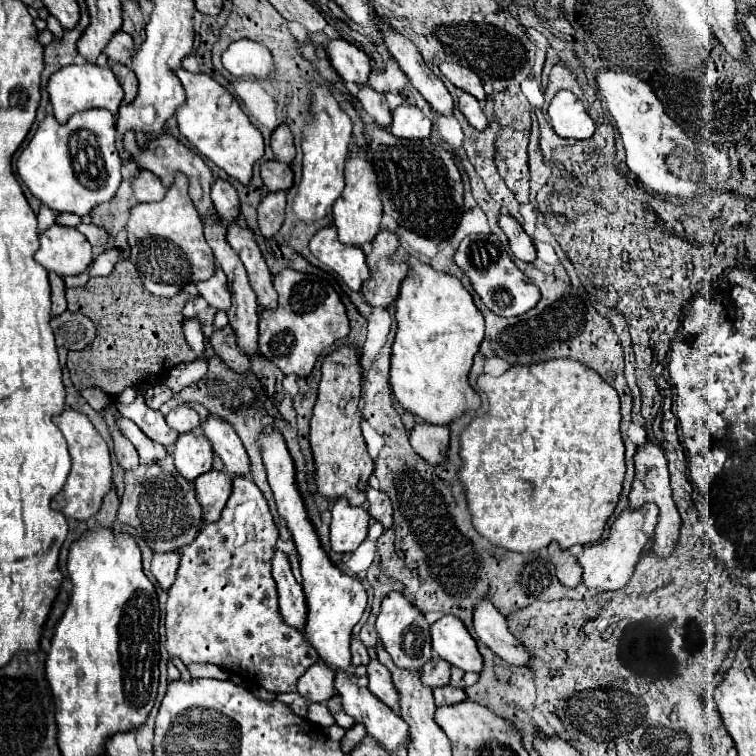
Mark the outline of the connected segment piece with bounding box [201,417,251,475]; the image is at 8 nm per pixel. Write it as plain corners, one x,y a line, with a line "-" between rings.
207,417
201,425
205,437
211,441
215,455
221,457
227,473
231,475
249,475
251,473
251,461
249,455
235,433
235,429
221,419

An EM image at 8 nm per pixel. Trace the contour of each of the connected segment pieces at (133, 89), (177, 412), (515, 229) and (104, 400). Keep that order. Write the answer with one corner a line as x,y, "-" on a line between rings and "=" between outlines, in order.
111,61
109,67
113,69
119,85
125,91
125,103
131,103
135,99
135,95
137,95
137,77
135,77
135,73
129,67
125,67
121,63
115,63
115,61
=
181,405
181,407
175,407
167,417
167,423
177,429
179,433
187,433
187,431
193,431
199,427
201,419
197,415
195,409
191,409
189,405
=
501,215
499,217
499,225
501,229
505,231
507,239
509,239
509,245
511,245
511,251
517,259
521,261
535,261
537,257
537,251
535,251
535,245
533,245
533,239
523,231
521,223
511,217
511,215
=
89,388
81,392
83,398
97,412
101,411
112,403
112,399
98,388

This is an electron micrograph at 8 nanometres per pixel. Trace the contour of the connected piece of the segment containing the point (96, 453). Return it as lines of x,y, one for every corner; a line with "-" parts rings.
65,411
65,413
57,415
53,421
69,445
73,467
71,467
65,487
61,489
61,493
51,501
50,505
55,511
61,511
65,517
71,517
77,521
87,521
93,515
97,515
97,511
101,509
103,497
111,491
111,475
113,473
111,473
109,447
103,441
103,437
95,431
93,423
83,413

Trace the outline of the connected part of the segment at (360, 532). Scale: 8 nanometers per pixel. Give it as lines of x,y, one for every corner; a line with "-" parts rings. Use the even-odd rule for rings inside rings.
337,499
331,519
331,547
337,553
353,553
367,537
369,513
363,507
353,507
345,499

